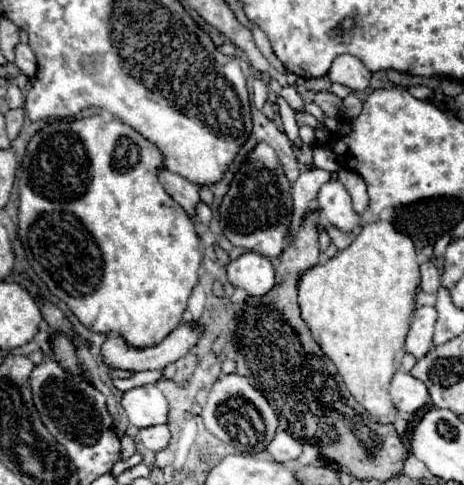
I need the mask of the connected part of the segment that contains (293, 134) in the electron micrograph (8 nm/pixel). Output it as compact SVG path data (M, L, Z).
M278 97L276 102L279 106L279 112L284 125L285 134L292 144L301 146L303 142L299 136L299 127L295 119L296 111L293 110L282 97Z

